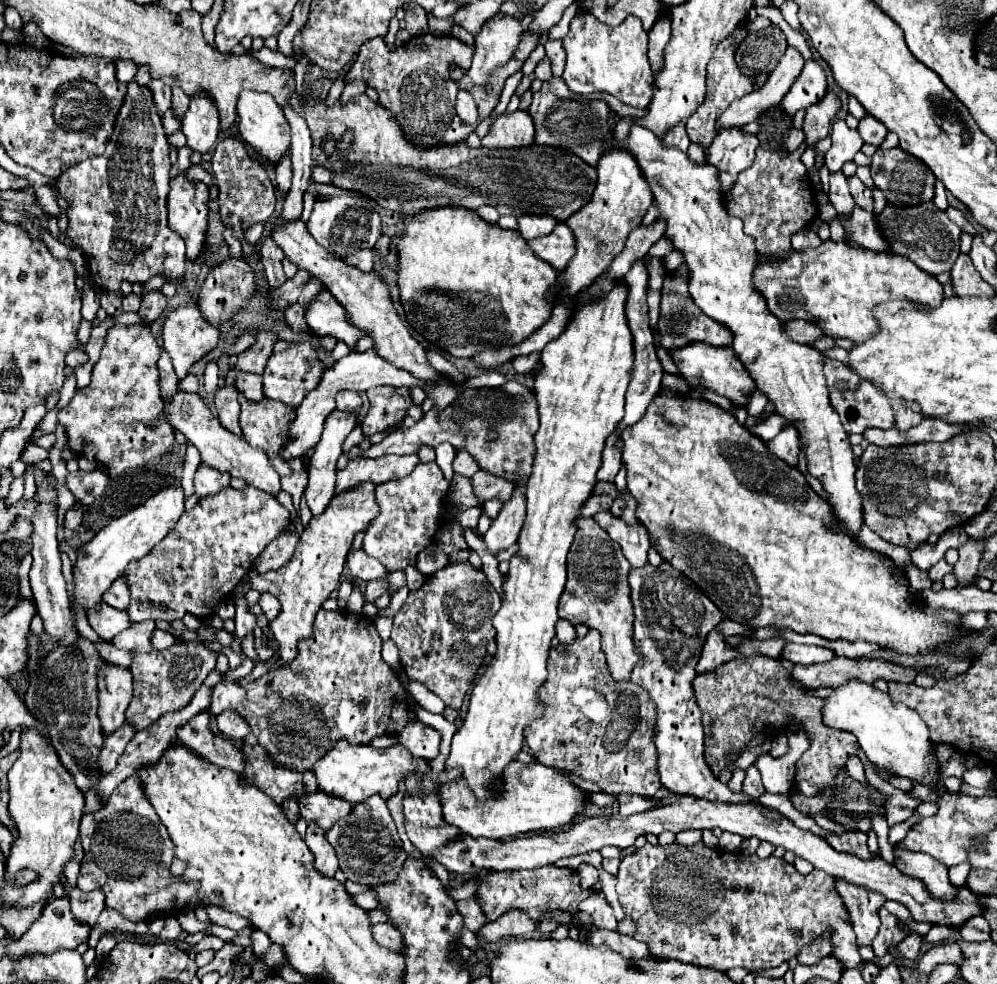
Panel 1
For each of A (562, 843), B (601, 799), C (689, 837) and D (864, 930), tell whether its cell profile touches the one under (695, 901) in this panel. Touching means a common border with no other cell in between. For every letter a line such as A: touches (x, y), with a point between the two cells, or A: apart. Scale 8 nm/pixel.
A: touches (825, 872)
B: apart
C: touches (686, 845)
D: touches (848, 912)

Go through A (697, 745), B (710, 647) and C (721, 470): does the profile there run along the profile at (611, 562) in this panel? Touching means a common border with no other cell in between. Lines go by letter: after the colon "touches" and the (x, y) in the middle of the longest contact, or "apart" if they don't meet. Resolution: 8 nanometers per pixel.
A: touches (633, 624)
B: apart
C: apart

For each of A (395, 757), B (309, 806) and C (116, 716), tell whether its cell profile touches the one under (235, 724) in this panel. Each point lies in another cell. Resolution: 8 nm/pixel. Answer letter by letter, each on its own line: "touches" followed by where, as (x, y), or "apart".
A: apart
B: apart
C: apart

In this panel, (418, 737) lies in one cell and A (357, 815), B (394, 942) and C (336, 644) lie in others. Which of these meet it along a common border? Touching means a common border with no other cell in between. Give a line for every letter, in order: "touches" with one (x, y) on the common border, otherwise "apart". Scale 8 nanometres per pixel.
A: apart
B: apart
C: touches (403, 723)

